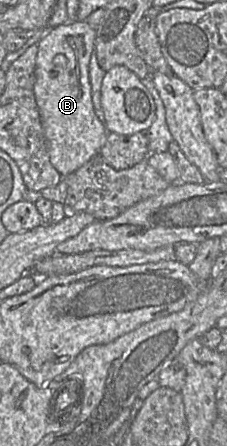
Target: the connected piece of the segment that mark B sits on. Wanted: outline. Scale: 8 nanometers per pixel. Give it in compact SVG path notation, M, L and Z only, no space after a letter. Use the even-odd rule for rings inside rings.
M85 20L71 21L48 30L37 44L33 91L50 162L62 177L99 155L109 133L96 116L91 97L89 61L95 35L96 28Z

